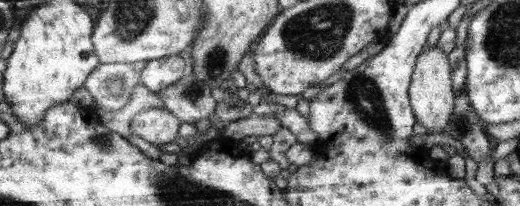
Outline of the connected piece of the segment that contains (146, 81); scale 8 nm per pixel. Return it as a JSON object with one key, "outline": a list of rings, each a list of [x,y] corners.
{"outline":[[[179,55],[151,60],[142,70],[141,82],[152,93],[160,94],[162,89],[180,81],[186,75],[188,66]]]}

